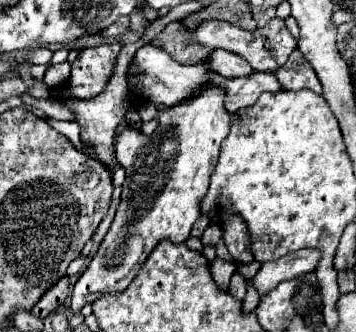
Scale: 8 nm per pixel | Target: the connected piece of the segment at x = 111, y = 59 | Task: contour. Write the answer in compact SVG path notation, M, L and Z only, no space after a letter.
M120 44L82 50L80 58L72 64L72 74L64 84L64 88L78 98L96 96L98 92L104 90L104 84L112 74L118 52Z

